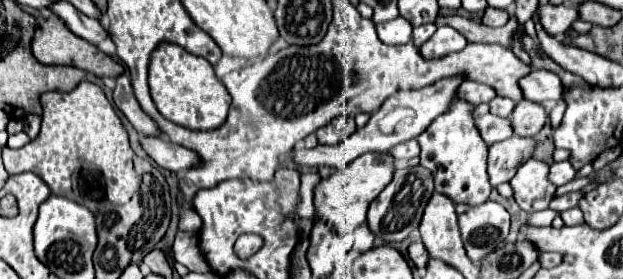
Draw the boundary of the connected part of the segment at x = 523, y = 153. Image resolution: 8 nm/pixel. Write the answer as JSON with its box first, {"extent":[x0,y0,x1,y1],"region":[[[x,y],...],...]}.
{"extent":[489,136,535,186],"region":[[[511,136],[509,140],[489,146],[489,178],[491,186],[509,182],[517,168],[525,164],[535,152],[535,140],[525,136]]]}

